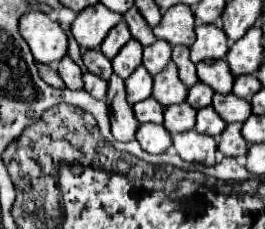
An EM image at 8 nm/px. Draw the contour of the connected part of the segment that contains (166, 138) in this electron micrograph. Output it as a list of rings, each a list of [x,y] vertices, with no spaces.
[[[139,125],[137,141],[147,153],[165,153],[173,145],[173,135],[163,125]]]

